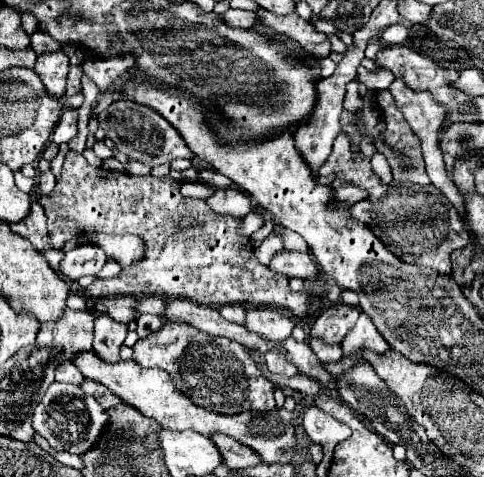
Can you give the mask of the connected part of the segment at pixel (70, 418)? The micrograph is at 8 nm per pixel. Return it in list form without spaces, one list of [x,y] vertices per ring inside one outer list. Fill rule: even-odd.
[[[52,383],[32,413],[32,425],[54,449],[82,455],[90,445],[94,445],[94,441],[98,441],[106,427],[106,411],[98,405],[98,401],[94,401],[94,397],[84,395],[76,385]]]

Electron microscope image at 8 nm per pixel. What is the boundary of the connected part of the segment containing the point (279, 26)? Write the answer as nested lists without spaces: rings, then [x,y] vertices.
[[[258,9],[260,19],[274,29],[278,35],[288,35],[300,43],[300,49],[308,55],[316,57],[328,57],[330,55],[330,41],[324,33],[318,33],[308,21],[298,17],[296,13],[290,15],[274,15],[266,13],[264,9]]]

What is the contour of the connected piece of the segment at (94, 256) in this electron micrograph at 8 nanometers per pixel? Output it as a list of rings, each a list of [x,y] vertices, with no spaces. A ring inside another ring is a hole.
[[[84,243],[74,247],[64,255],[60,261],[60,271],[72,279],[78,281],[84,275],[96,275],[106,263],[106,253],[100,245],[94,243]]]

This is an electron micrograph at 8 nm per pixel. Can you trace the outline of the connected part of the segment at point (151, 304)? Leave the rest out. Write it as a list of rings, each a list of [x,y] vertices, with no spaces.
[[[140,297],[138,299],[138,311],[162,315],[166,311],[166,299],[162,299],[162,297]]]

